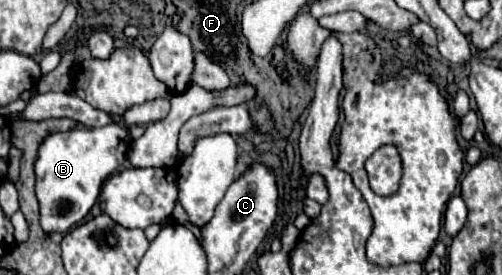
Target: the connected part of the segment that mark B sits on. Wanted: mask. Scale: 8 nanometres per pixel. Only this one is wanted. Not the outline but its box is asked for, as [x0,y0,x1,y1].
[35,124,129,234]

